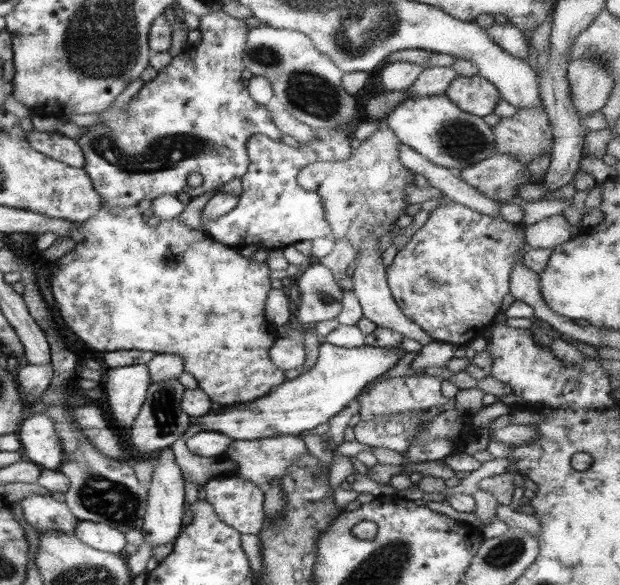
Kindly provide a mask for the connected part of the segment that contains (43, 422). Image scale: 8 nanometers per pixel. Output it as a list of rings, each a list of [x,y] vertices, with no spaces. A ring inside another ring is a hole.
[[[35,414],[19,424],[17,430],[21,451],[25,460],[37,464],[42,469],[54,470],[61,467],[63,451],[54,420],[46,414]]]

